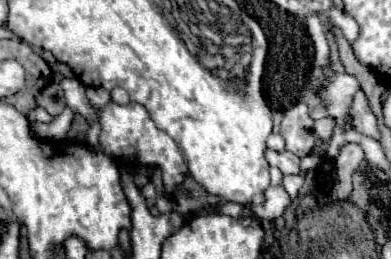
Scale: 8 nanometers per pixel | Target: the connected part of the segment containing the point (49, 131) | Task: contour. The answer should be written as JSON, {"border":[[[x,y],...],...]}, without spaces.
{"border":[[[66,108],[60,116],[54,118],[54,122],[50,122],[50,124],[38,122],[38,124],[30,124],[30,128],[36,138],[40,138],[44,142],[58,142],[60,138],[66,136],[70,122],[72,122],[72,112],[70,112],[70,108]]]}

